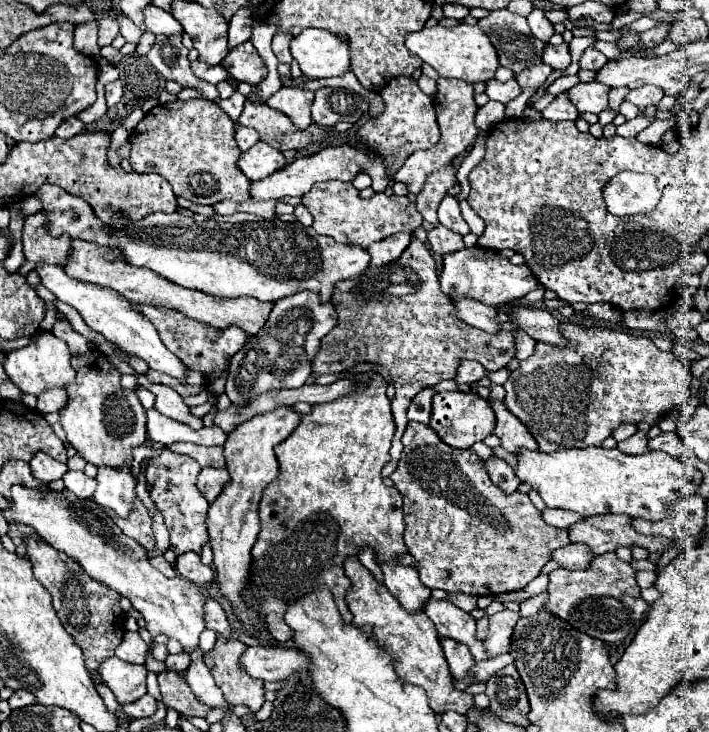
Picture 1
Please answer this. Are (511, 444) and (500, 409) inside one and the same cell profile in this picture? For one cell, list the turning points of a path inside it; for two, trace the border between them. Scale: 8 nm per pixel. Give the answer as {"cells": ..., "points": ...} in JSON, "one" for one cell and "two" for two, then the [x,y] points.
{"cells":"one","points":[[511,422]]}

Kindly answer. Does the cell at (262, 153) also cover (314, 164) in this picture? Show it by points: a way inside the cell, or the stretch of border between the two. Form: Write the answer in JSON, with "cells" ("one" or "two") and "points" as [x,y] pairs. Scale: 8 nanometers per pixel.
{"cells":"two","points":[[250,181],[264,179],[266,176],[287,166],[287,163]]}

